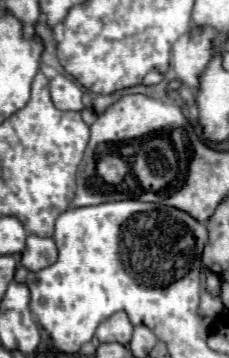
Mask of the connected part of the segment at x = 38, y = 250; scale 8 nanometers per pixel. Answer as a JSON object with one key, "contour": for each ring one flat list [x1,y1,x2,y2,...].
{"contour":[[30,234,26,240,26,248,22,252,22,260,20,264,26,270,42,270,46,266,50,266,56,260,56,244,52,238,42,238,42,236,34,236]]}

